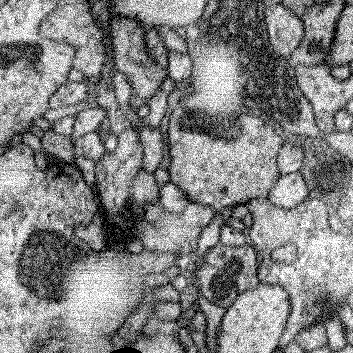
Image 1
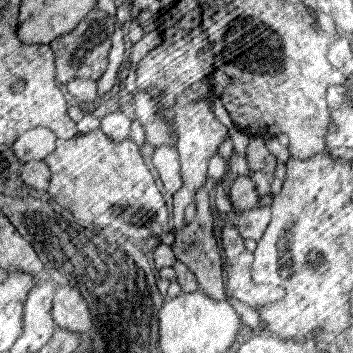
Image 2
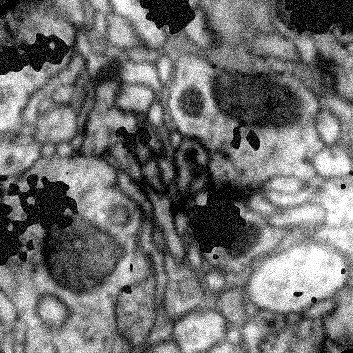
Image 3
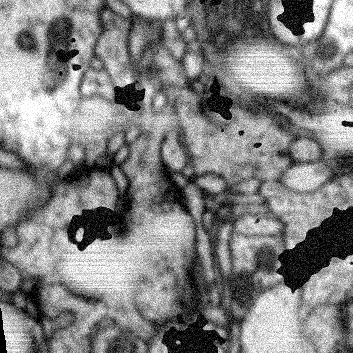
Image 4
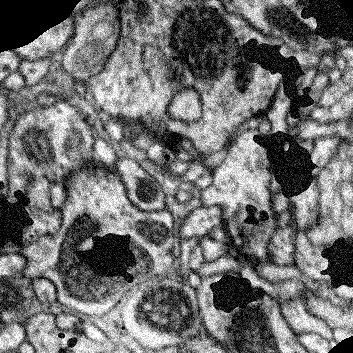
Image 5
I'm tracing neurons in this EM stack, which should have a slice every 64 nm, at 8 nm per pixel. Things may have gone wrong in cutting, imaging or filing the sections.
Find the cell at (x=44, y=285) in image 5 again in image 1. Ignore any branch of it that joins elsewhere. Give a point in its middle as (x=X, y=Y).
(x=290, y=158)

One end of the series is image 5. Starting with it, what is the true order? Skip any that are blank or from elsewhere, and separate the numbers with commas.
5, 3, 1, 2, 4

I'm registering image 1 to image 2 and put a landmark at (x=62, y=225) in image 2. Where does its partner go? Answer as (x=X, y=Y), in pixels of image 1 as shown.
(x=272, y=112)

